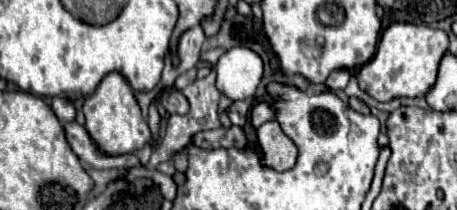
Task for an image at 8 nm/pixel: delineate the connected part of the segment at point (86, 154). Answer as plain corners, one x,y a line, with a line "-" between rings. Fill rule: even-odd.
66,122
64,124
66,140
72,148
72,152
82,160
88,162
92,168
134,168
140,166
140,160
134,154
124,154
124,156
104,156
98,152
94,142
90,140
88,132
84,126
76,122

